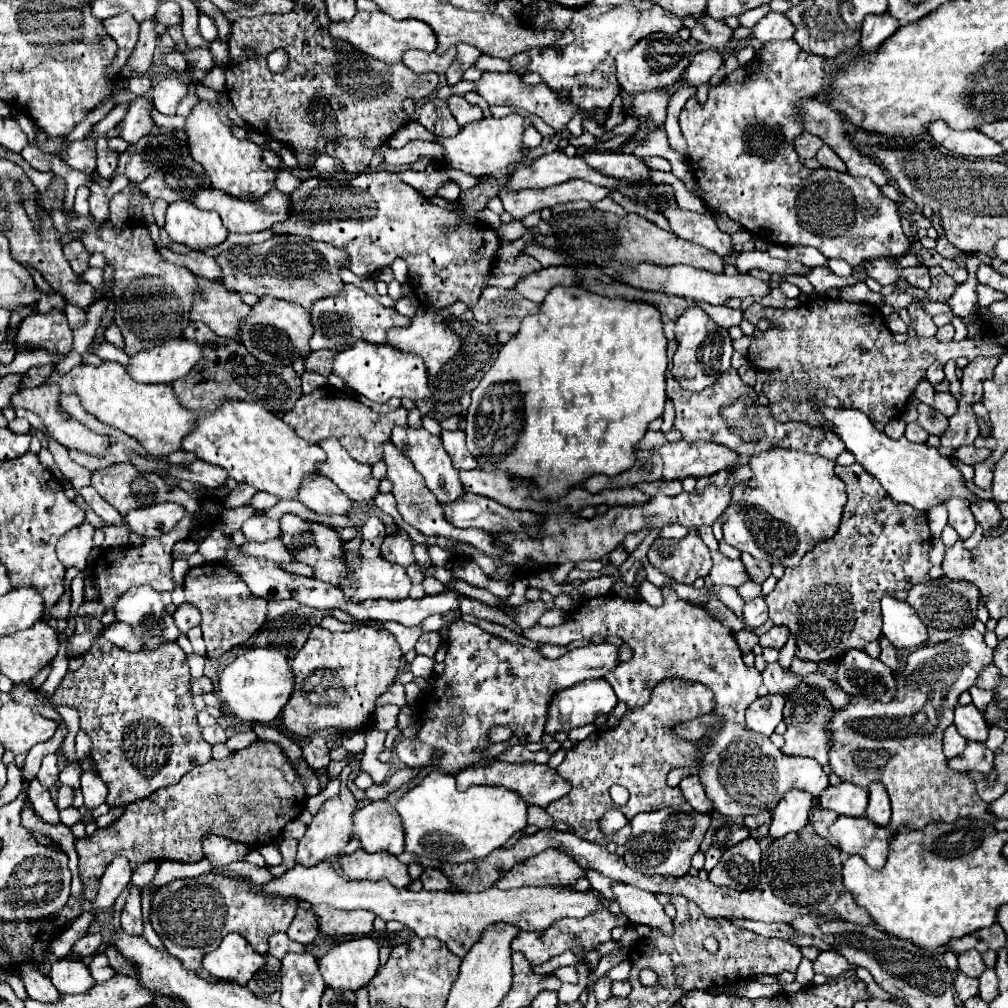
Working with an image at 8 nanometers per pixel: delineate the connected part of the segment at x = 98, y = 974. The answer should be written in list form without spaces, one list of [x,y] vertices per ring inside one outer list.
[[[98,952],[98,954],[92,956],[88,968],[90,968],[90,974],[92,974],[92,978],[96,982],[106,982],[108,976],[114,974],[114,970],[110,968],[110,964],[108,964],[108,960],[106,960],[106,956],[102,952]]]

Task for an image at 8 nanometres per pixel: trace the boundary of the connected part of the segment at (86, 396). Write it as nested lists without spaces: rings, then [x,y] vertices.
[[[102,362],[100,366],[94,364],[78,364],[76,368],[72,368],[66,374],[60,374],[58,370],[54,370],[48,378],[46,378],[48,386],[60,386],[62,394],[76,394],[84,406],[86,412],[94,414],[100,422],[118,428],[120,432],[124,432],[126,436],[134,438],[140,442],[140,446],[144,446],[144,450],[148,450],[150,456],[158,458],[158,456],[168,456],[174,450],[180,450],[180,442],[182,436],[186,436],[190,432],[190,428],[194,428],[194,414],[192,410],[180,406],[178,398],[172,394],[170,384],[140,384],[134,382],[126,376],[124,366],[120,366],[118,362]]]

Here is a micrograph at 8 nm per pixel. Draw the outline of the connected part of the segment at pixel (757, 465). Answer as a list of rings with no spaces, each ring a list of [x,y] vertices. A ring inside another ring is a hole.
[[[770,448],[762,454],[750,456],[748,466],[754,472],[758,484],[756,488],[734,484],[732,502],[720,516],[724,518],[722,522],[724,540],[730,546],[738,548],[740,552],[748,552],[758,560],[780,564],[784,568],[796,566],[810,546],[818,544],[820,540],[830,538],[840,524],[842,508],[846,504],[846,488],[834,472],[836,464],[832,460],[826,460],[820,454],[808,454],[808,452],[786,450],[786,448]]]

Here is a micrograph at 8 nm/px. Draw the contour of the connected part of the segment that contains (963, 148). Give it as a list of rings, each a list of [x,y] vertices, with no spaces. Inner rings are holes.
[[[932,122],[928,124],[928,134],[946,150],[960,154],[960,156],[974,156],[974,158],[996,158],[1004,154],[1002,146],[992,138],[984,136],[980,130],[952,130],[946,122]]]

